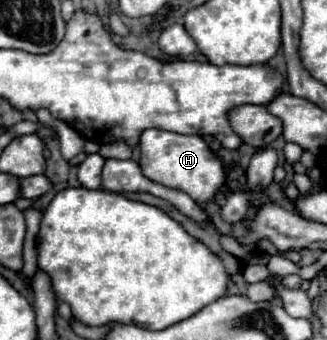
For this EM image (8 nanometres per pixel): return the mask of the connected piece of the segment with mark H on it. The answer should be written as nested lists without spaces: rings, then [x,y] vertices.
[[[145,129],[139,147],[139,165],[145,177],[165,187],[181,189],[199,203],[213,199],[215,193],[225,185],[225,169],[221,165],[221,159],[209,151],[201,135],[179,135],[165,129]]]

